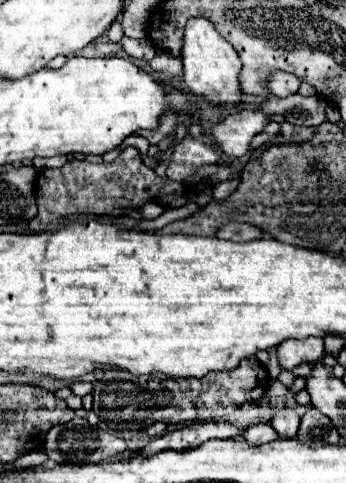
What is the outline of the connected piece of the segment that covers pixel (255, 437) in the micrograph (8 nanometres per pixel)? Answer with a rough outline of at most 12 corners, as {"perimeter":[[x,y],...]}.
{"perimeter":[[268,423],[250,425],[244,439],[262,445],[280,439]]}

